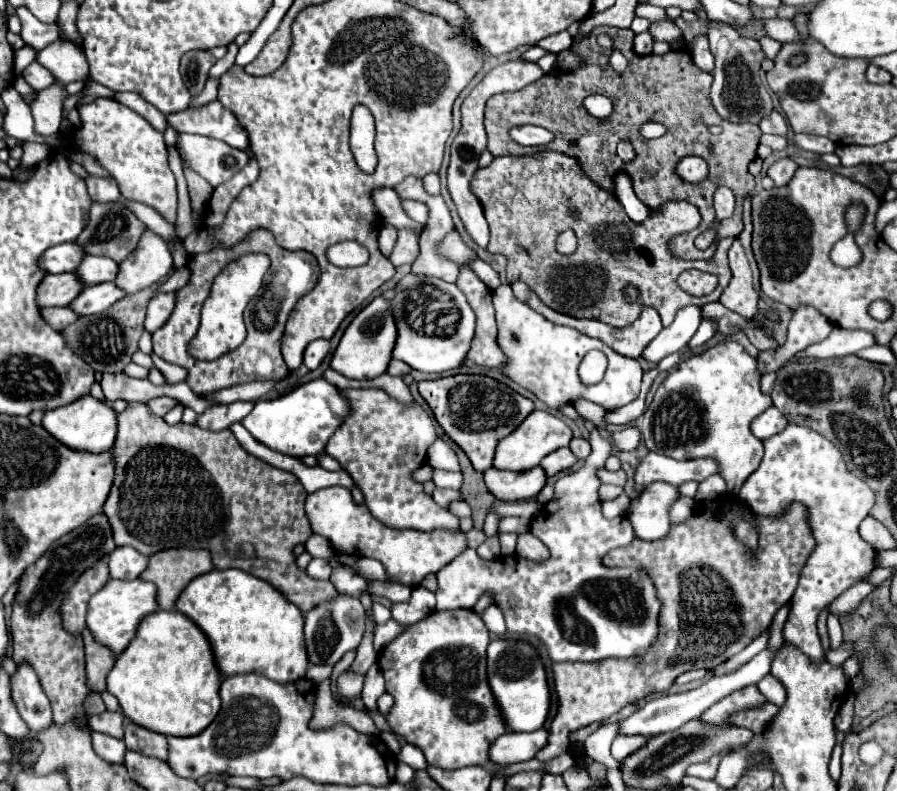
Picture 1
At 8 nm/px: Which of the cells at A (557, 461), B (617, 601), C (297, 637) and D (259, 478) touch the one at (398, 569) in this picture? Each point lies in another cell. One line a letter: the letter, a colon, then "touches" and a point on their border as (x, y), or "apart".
A: apart
B: touches (451, 561)
C: apart
D: touches (306, 514)

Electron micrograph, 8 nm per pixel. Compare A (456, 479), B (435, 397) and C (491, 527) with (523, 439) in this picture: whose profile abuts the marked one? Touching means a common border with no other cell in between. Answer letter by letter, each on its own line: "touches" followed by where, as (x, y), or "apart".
A: apart
B: touches (508, 435)
C: apart

